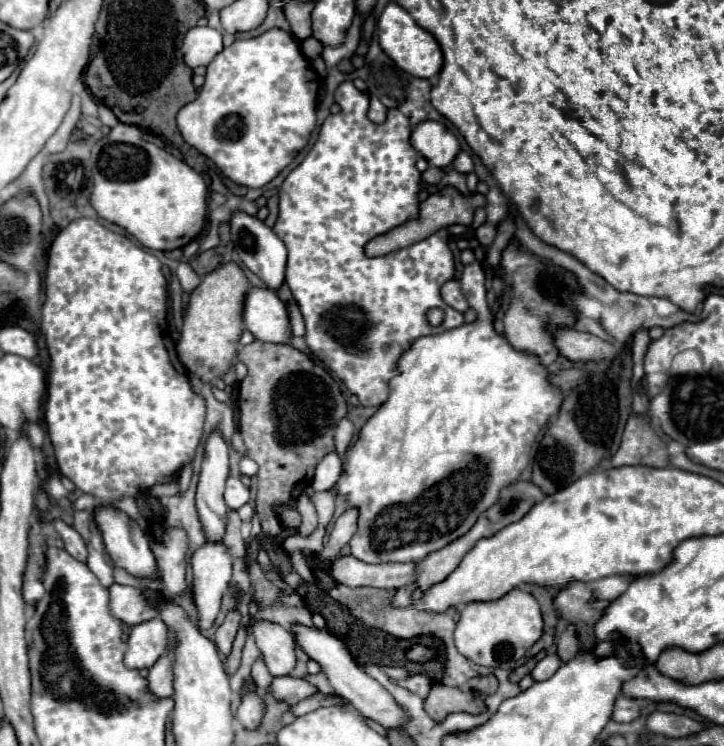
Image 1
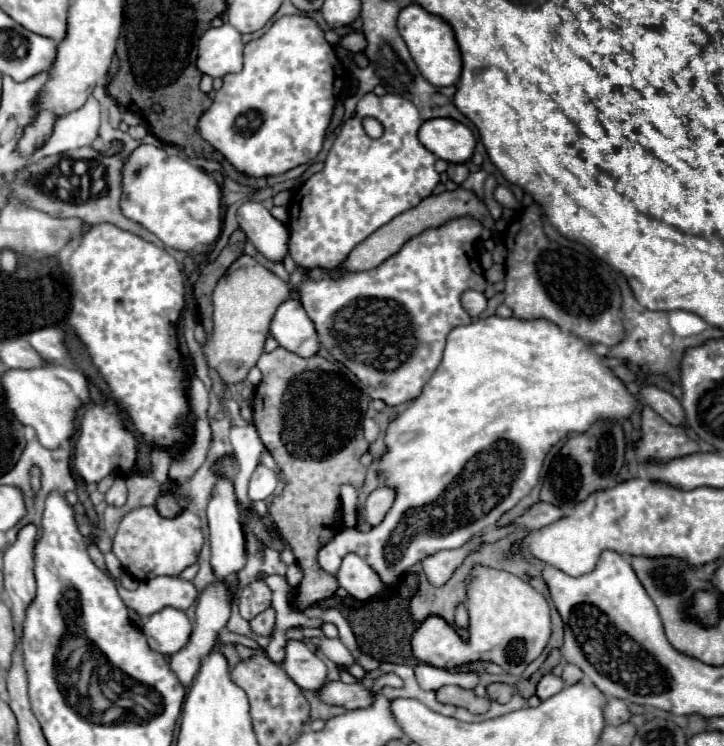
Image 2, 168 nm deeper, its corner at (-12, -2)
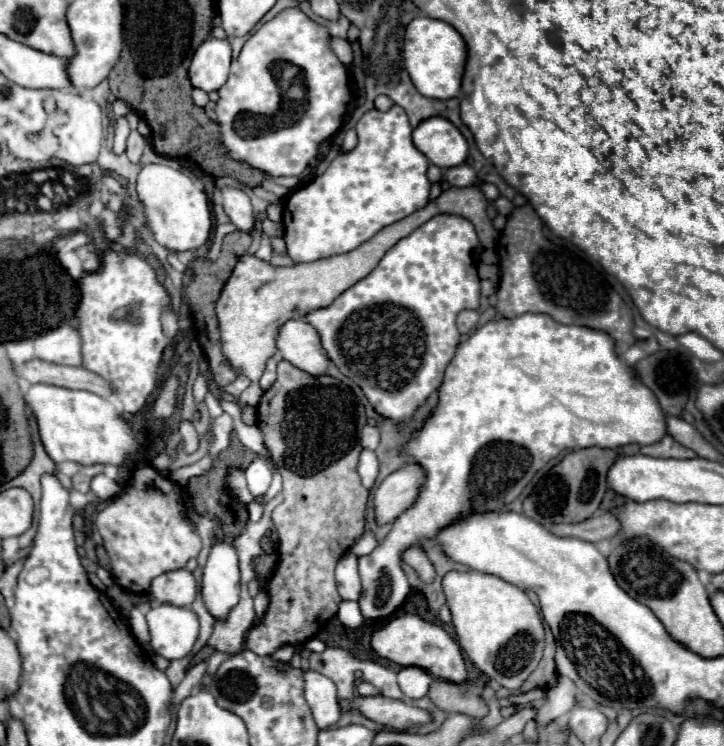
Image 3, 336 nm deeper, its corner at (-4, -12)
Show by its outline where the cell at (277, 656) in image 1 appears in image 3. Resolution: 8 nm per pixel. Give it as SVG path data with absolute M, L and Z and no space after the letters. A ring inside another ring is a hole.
M316 670L304 672L304 698L312 710L318 728L328 728L338 722L340 706L336 696L336 686L324 674Z

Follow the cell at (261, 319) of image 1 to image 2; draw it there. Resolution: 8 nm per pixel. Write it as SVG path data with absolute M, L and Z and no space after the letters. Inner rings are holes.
M286 300L274 314L272 336L278 344L302 358L316 356L320 350L320 340L312 320L298 300Z

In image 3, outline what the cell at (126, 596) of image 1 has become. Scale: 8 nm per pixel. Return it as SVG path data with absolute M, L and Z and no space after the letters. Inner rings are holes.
M188 570L166 572L152 580L148 590L150 604L172 604L178 608L186 608L194 602L196 582Z

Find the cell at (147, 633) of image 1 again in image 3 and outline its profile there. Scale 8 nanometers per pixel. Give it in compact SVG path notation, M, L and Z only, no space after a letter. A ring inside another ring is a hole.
M170 604L152 606L152 610L146 614L146 620L150 628L150 648L154 650L154 654L164 656L166 660L184 658L198 638L198 618L188 608L172 608Z

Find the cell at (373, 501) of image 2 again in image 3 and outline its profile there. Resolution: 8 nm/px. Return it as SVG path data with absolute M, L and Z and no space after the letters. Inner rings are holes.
M410 462L400 470L392 472L372 494L374 500L374 518L378 526L390 524L404 508L408 508L424 484L424 470Z

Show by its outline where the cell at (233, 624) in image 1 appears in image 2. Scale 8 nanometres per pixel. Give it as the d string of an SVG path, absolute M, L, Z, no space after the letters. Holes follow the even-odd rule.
M254 580L252 584L248 584L238 596L242 618L252 620L254 616L258 616L262 610L270 606L270 598L272 598L272 590L266 586L264 580Z

